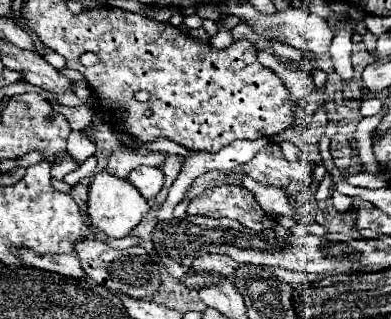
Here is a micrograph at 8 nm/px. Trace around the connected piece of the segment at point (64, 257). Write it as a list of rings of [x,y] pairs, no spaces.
[[[25,248],[25,250],[21,250],[21,258],[25,260],[27,266],[33,266],[33,268],[57,272],[61,276],[75,278],[75,280],[87,278],[85,272],[83,272],[83,268],[81,268],[81,264],[77,262],[75,254],[47,254],[47,256],[37,256],[33,250]]]

